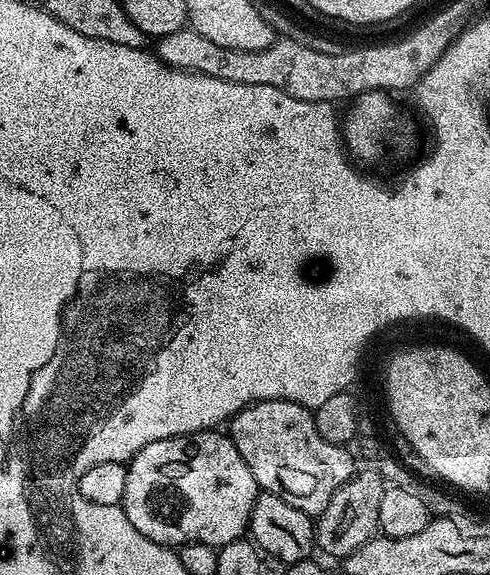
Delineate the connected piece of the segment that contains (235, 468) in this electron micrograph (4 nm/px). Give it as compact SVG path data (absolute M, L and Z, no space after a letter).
M225 432L189 433L183 437L169 437L168 439L153 441L148 443L148 447L144 447L138 454L130 458L126 465L126 470L128 471L128 484L124 490L124 499L121 507L128 515L128 523L132 523L132 527L136 527L136 531L140 531L140 535L152 539L152 543L169 545L171 547L181 547L188 543L204 543L205 545L221 547L233 541L241 541L247 536L250 528L252 507L256 503L260 490L256 479L252 475L252 471L248 471L248 463L244 463L244 458L240 456L240 451L236 451L236 443Z

